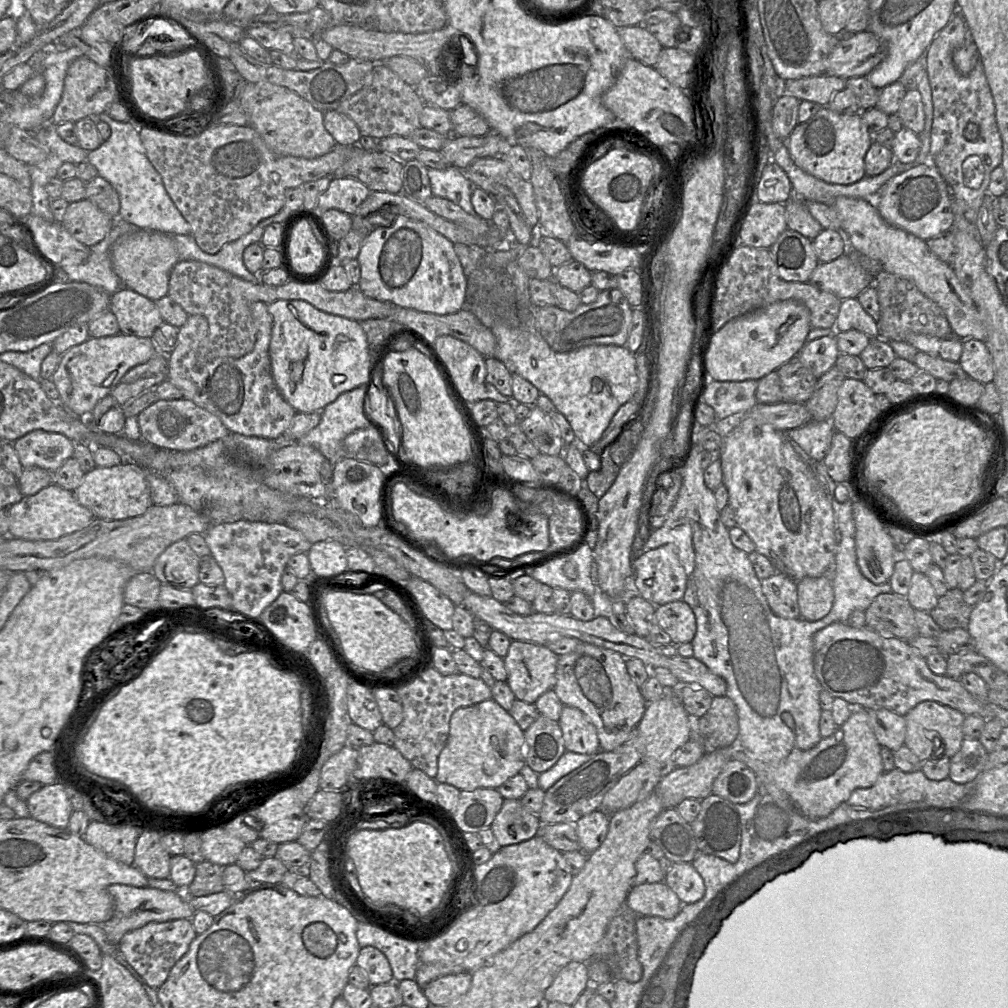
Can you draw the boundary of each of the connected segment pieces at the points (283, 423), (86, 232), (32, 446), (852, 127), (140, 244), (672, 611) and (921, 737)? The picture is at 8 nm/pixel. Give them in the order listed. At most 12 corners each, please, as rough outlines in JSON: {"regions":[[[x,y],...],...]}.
{"regions":[[[251,304],[253,350],[202,368],[204,316],[189,315],[166,379],[230,433],[277,440],[297,412],[269,354],[273,317]],[[88,199],[70,203],[61,225],[88,248],[114,219]],[[41,429],[13,442],[23,468],[55,473],[75,443]],[[821,107],[786,139],[793,162],[827,183],[865,173],[860,115]],[[139,229],[111,248],[123,286],[168,294],[179,255],[172,235]],[[682,600],[655,609],[656,623],[675,646],[696,634],[696,619]],[[925,701],[905,716],[904,746],[921,762],[953,757],[961,712]]]}

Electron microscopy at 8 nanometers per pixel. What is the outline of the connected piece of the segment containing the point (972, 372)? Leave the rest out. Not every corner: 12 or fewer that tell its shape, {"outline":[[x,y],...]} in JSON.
{"outline":[[963,340],[959,363],[984,385],[993,381],[993,359],[985,343]]}

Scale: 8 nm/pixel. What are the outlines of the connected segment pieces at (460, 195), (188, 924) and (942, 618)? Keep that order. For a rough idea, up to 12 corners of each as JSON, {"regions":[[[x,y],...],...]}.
{"regions":[[[455,166],[428,168],[434,196],[477,216],[471,203],[475,186]],[[191,919],[127,932],[118,951],[158,989],[196,935]],[[952,588],[928,613],[943,630],[967,629],[972,607]]]}

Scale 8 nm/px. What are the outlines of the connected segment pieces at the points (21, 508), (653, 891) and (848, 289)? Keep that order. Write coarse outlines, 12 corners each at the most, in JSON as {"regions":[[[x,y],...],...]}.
{"regions":[[[54,482],[8,507],[9,536],[56,540],[92,512]],[[663,880],[633,886],[638,916],[674,918],[682,903]],[[848,255],[819,262],[808,283],[841,300],[873,285]]]}

